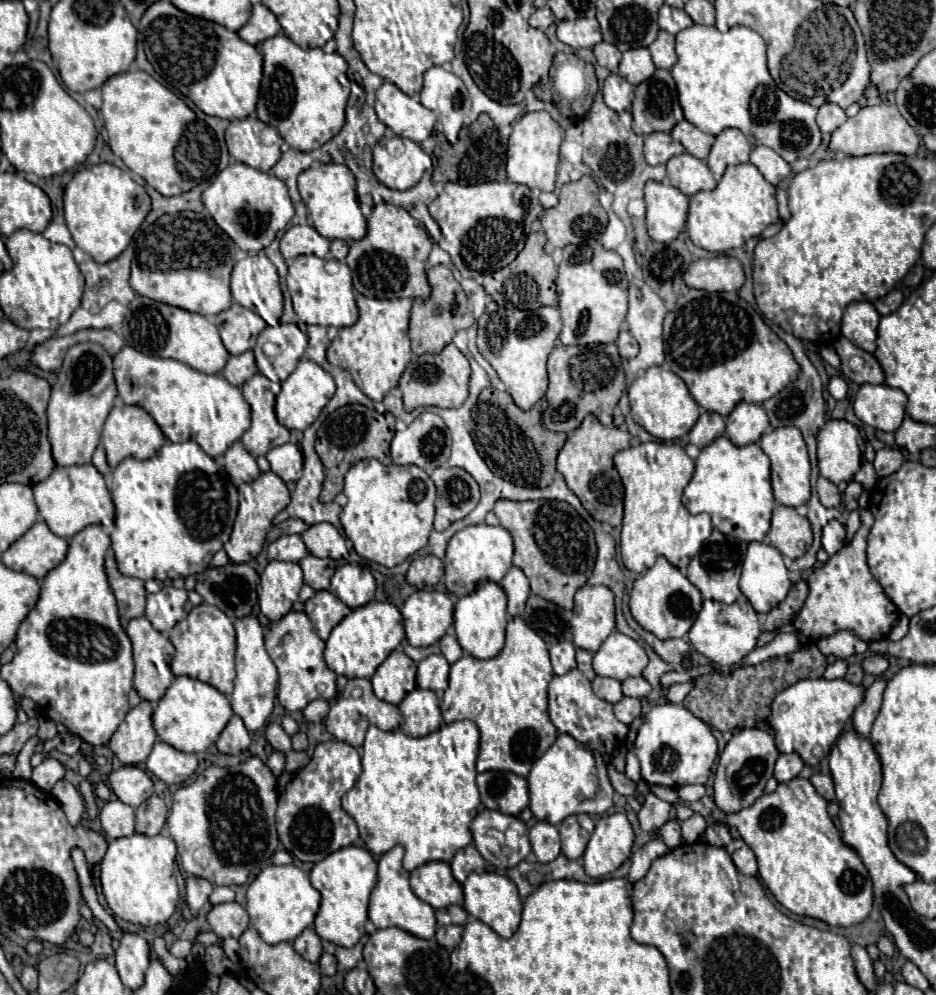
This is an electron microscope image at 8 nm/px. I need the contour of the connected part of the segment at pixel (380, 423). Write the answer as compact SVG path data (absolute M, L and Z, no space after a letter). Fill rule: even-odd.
M366 396L366 404L346 404L330 412L330 416L322 416L316 419L318 422L318 432L316 432L316 452L324 464L326 480L322 484L322 502L332 502L338 492L342 492L344 484L344 474L352 464L364 458L376 458L382 464L392 464L390 458L390 440L394 436L394 420L388 416L388 426L386 426L386 416L374 410L374 402Z

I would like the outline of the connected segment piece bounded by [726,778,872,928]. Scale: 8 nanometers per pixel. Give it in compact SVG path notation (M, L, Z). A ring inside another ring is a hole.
M792 778L790 782L778 784L778 788L776 788L772 794L762 794L752 806L748 806L748 808L744 808L744 810L740 810L740 812L728 814L728 816L726 816L726 822L728 822L728 824L734 824L734 826L738 828L738 832L740 832L742 840L752 848L752 852L754 852L756 858L758 858L758 874L760 874L760 878L764 880L764 884L768 886L768 890L774 894L774 898L776 898L784 908L788 908L790 912L800 914L800 916L818 918L818 920L822 920L822 922L826 922L826 924L830 924L830 926L848 928L848 926L854 926L854 924L862 922L862 920L870 914L870 910L872 910L872 882L870 882L868 870L864 868L860 856L858 856L850 846L846 846L846 844L840 840L840 832L836 830L832 818L828 816L826 806L828 806L828 802L814 790L814 786L810 784L810 780L806 780L806 778Z

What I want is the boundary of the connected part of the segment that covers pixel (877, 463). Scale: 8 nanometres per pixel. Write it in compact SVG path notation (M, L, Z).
M882 448L876 452L876 458L874 458L874 470L876 474L882 478L882 476L890 476L894 474L904 462L904 456L900 450L896 448Z

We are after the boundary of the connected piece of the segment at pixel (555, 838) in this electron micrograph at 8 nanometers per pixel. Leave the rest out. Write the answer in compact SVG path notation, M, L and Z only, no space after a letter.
M536 822L530 828L530 844L538 862L548 864L560 854L560 836L558 828L550 822Z

